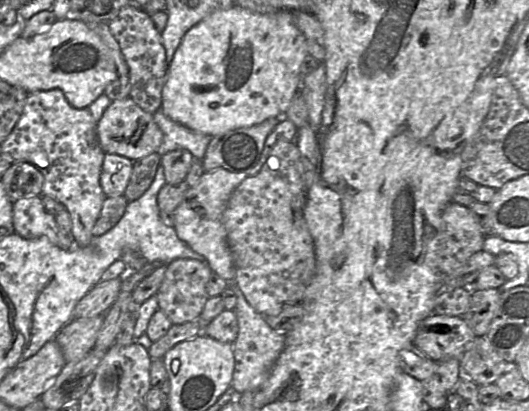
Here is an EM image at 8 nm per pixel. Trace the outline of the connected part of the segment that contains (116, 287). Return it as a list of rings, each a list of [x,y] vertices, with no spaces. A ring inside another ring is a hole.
[[[122,279],[98,282],[76,305],[73,318],[92,318],[105,314],[116,301],[122,286]]]

